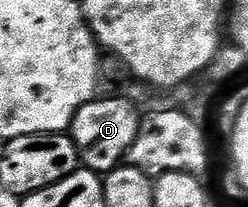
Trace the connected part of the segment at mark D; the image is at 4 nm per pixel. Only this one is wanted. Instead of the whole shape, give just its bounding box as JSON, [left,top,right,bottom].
[71,94,143,174]

